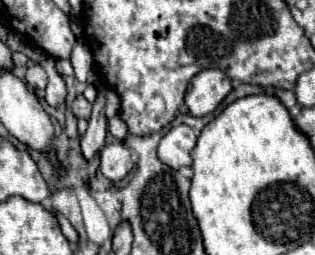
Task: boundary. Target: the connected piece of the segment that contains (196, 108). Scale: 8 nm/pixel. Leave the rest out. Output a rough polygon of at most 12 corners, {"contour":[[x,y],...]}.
{"contour":[[218,68],[196,74],[186,92],[188,114],[212,114],[232,90]]}

